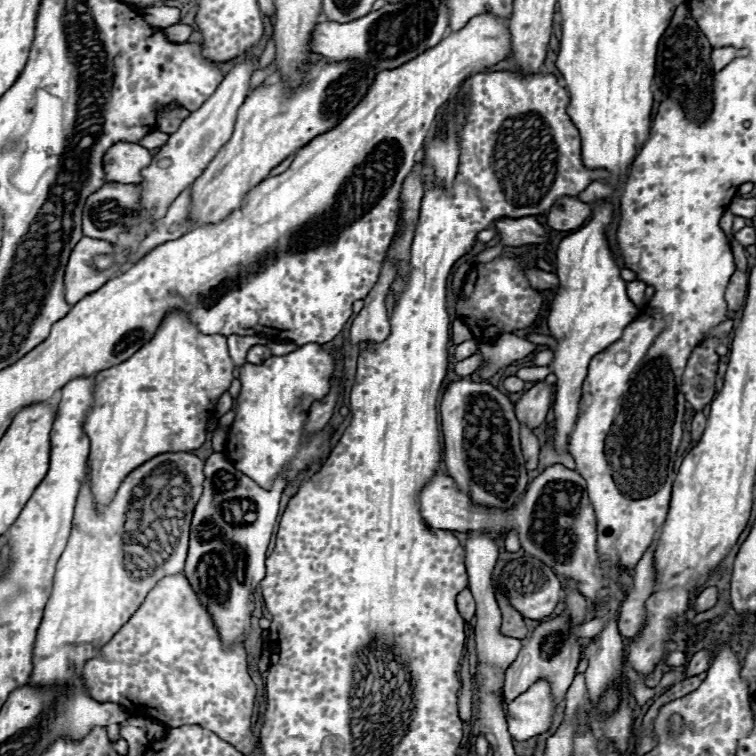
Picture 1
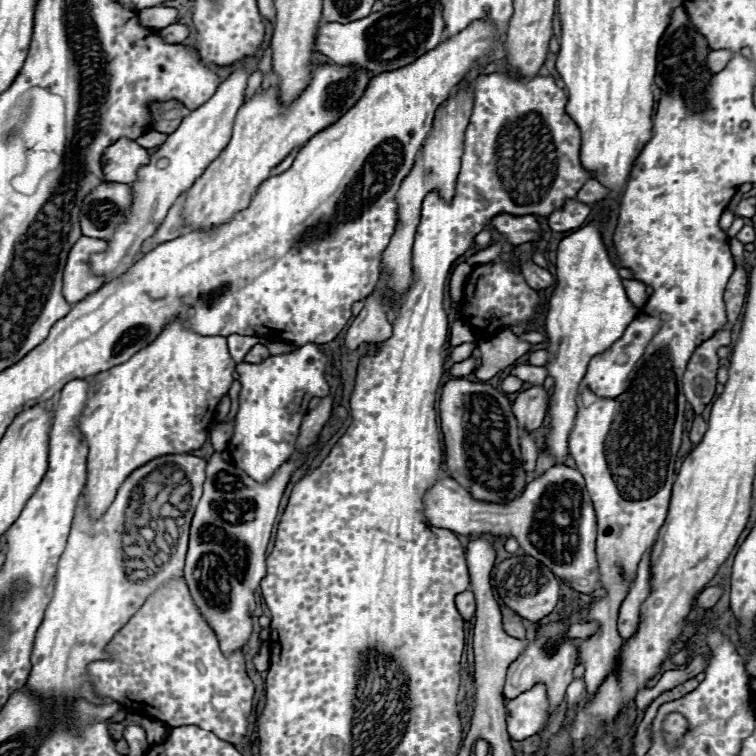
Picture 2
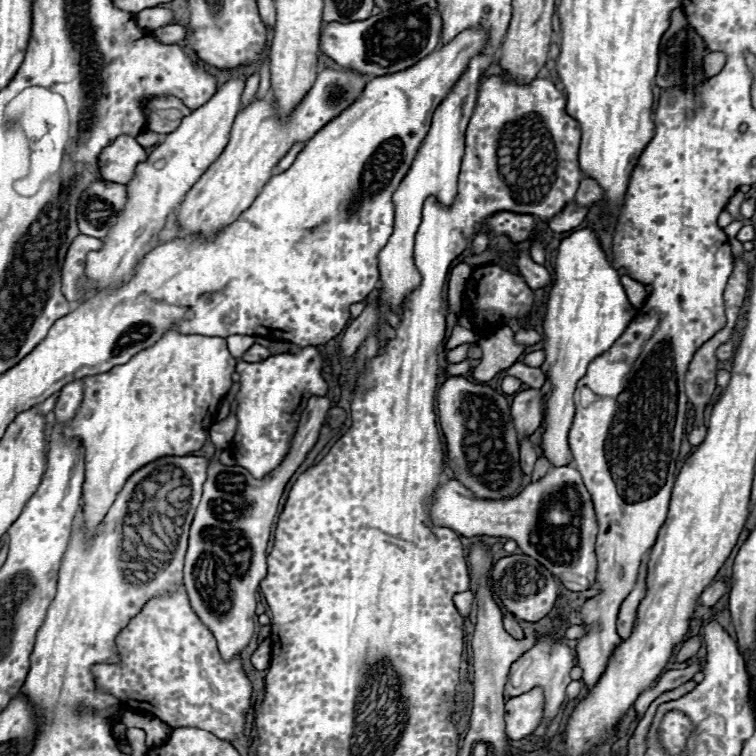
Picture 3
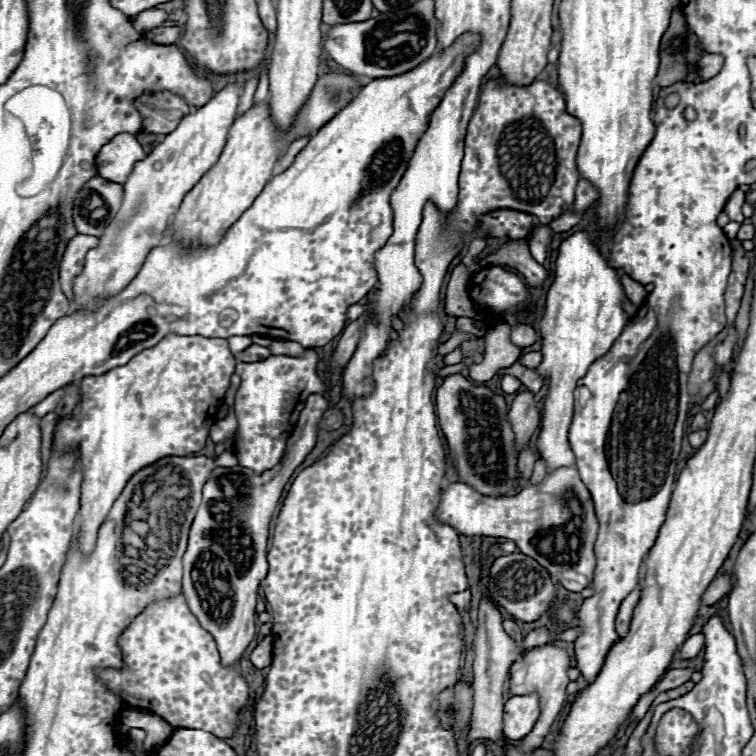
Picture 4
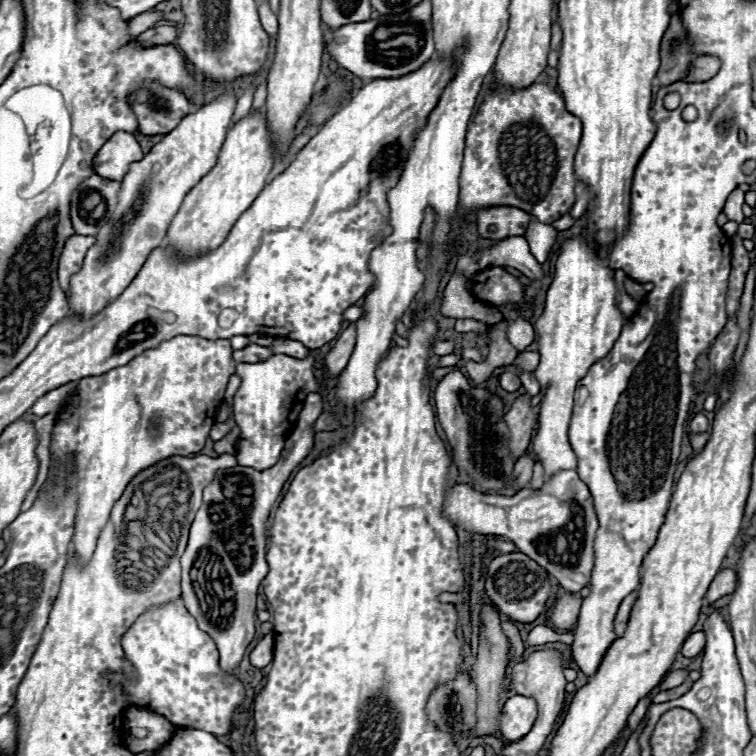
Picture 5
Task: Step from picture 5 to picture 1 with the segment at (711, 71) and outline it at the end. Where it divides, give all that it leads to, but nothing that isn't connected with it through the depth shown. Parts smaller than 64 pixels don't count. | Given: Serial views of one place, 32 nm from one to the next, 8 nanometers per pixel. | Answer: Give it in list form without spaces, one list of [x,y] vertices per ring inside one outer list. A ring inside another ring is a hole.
[[[716,48],[716,50],[712,50],[712,56],[710,56],[712,70],[720,72],[726,64],[730,64],[736,56],[742,56],[742,54],[744,54],[744,50],[734,50],[734,48]]]

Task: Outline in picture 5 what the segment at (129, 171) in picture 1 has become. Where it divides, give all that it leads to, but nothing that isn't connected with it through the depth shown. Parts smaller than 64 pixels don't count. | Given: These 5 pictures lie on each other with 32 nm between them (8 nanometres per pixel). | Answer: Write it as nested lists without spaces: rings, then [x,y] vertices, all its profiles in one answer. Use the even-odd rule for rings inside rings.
[[[114,132],[94,156],[92,166],[98,176],[104,176],[108,180],[122,180],[128,164],[142,158],[144,154],[140,150],[140,144],[130,132]]]

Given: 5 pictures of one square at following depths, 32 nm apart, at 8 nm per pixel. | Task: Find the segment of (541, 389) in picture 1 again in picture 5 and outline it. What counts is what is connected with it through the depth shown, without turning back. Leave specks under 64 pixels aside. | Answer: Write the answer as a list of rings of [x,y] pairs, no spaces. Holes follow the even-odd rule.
[[[518,396],[510,412],[504,416],[504,422],[508,424],[508,450],[512,452],[514,460],[518,460],[528,450],[536,420],[538,414],[530,404],[530,396]]]

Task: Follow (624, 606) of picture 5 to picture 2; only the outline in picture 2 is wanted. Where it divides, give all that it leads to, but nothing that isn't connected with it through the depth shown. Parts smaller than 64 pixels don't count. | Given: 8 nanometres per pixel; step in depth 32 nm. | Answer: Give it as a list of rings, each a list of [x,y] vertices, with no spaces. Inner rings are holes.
[[[650,552],[644,554],[644,558],[642,558],[642,562],[638,566],[634,586],[632,586],[632,590],[628,592],[626,600],[620,606],[618,632],[620,632],[620,636],[624,640],[630,638],[636,632],[638,620],[640,620],[640,604],[644,602],[648,592],[650,592]]]

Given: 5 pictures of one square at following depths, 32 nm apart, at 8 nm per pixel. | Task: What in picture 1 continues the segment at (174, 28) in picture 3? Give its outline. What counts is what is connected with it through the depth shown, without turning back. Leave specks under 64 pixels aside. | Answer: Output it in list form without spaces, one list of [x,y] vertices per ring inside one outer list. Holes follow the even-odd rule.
[[[174,24],[174,26],[164,28],[162,32],[164,32],[168,42],[186,42],[188,36],[192,34],[192,28],[186,26],[186,24]]]

